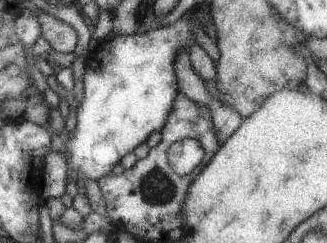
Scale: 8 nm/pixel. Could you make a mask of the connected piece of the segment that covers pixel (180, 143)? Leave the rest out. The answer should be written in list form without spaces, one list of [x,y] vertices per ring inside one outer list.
[[[183,137],[169,146],[167,160],[178,175],[186,175],[204,163],[204,148],[199,140]]]

